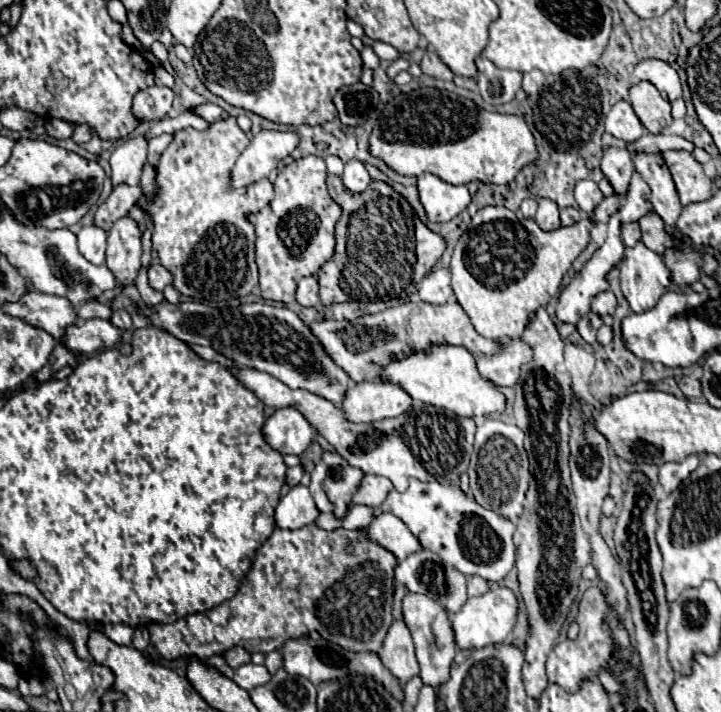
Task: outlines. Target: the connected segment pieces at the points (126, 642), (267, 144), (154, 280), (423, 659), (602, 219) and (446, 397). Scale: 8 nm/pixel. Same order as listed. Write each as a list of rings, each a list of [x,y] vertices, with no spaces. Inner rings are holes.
[[[105,624],[103,625],[105,635],[120,644],[120,646],[130,646],[132,644],[132,636],[134,636],[134,628],[128,624]]]
[[[262,130],[254,134],[250,146],[236,160],[232,170],[232,186],[248,186],[260,178],[266,178],[286,156],[300,144],[296,132]]]
[[[154,262],[148,270],[148,280],[154,290],[164,290],[168,284],[172,284],[172,274],[160,266],[160,262]]]
[[[408,592],[402,600],[402,616],[404,616],[408,630],[412,632],[416,648],[422,650],[422,652],[416,652],[422,682],[426,686],[432,686],[434,690],[440,690],[440,686],[444,686],[444,682],[448,682],[448,674],[450,674],[450,668],[452,668],[452,662],[456,656],[456,644],[454,644],[454,634],[450,628],[448,612],[438,602],[430,600],[428,596]]]
[[[608,196],[608,198],[604,198],[596,208],[594,208],[594,212],[590,214],[590,220],[594,222],[594,224],[606,224],[608,222],[608,218],[612,216],[612,214],[616,214],[616,210],[620,210],[620,206],[622,206],[622,198],[620,196]]]
[[[430,346],[428,350],[414,352],[402,360],[394,358],[382,366],[378,380],[392,382],[414,400],[452,410],[458,416],[494,416],[504,412],[504,394],[478,374],[476,360],[464,346]]]

